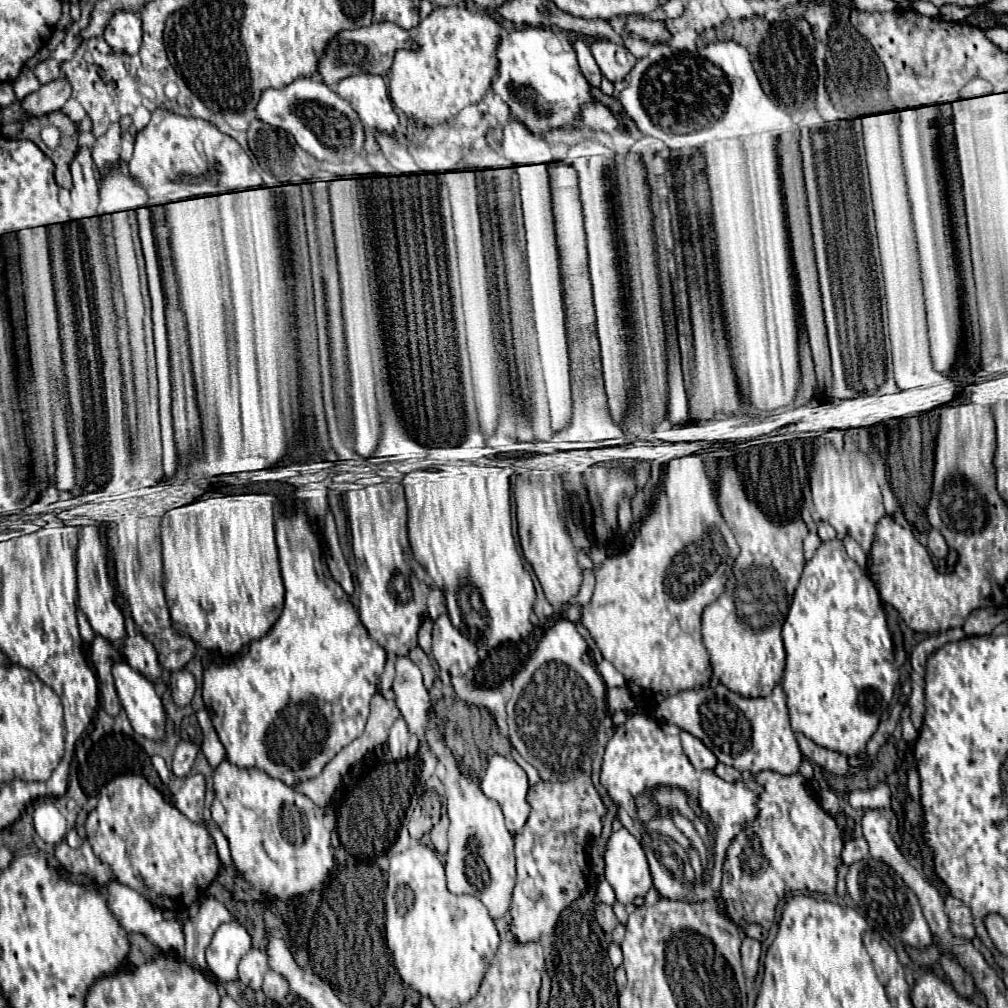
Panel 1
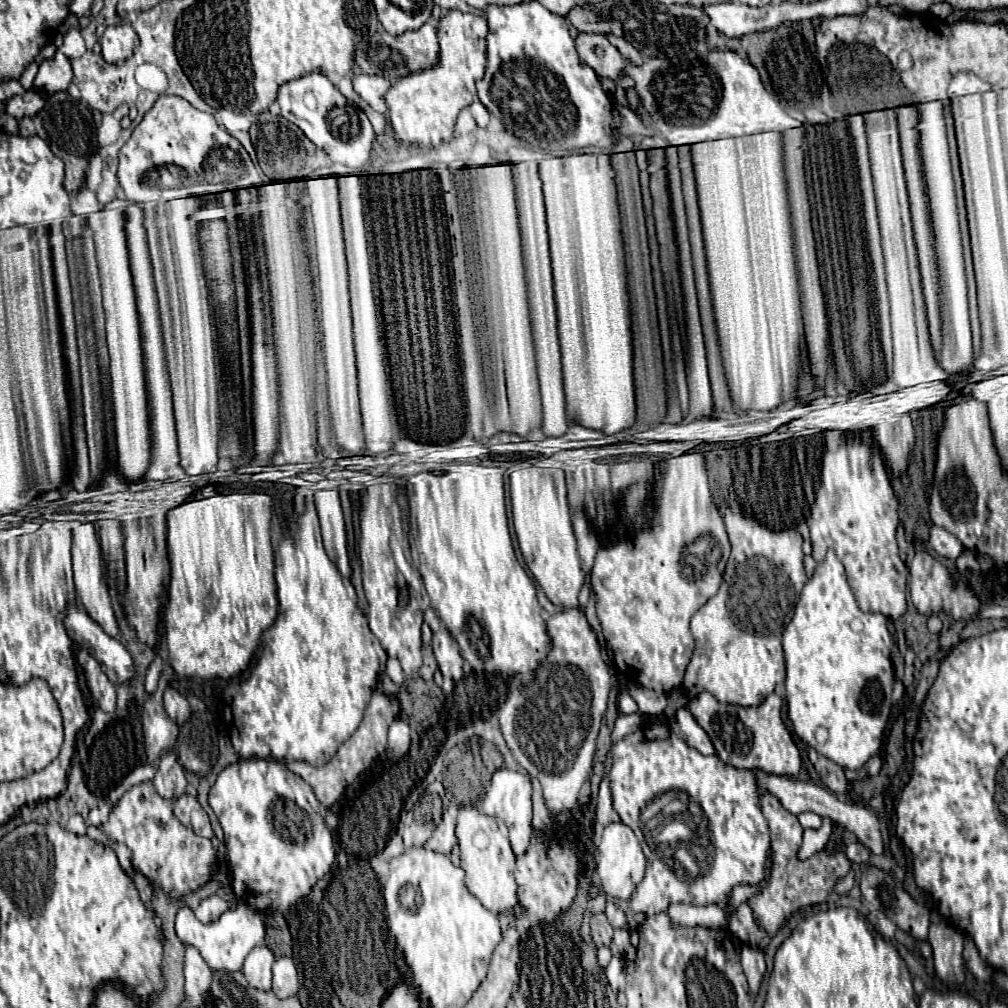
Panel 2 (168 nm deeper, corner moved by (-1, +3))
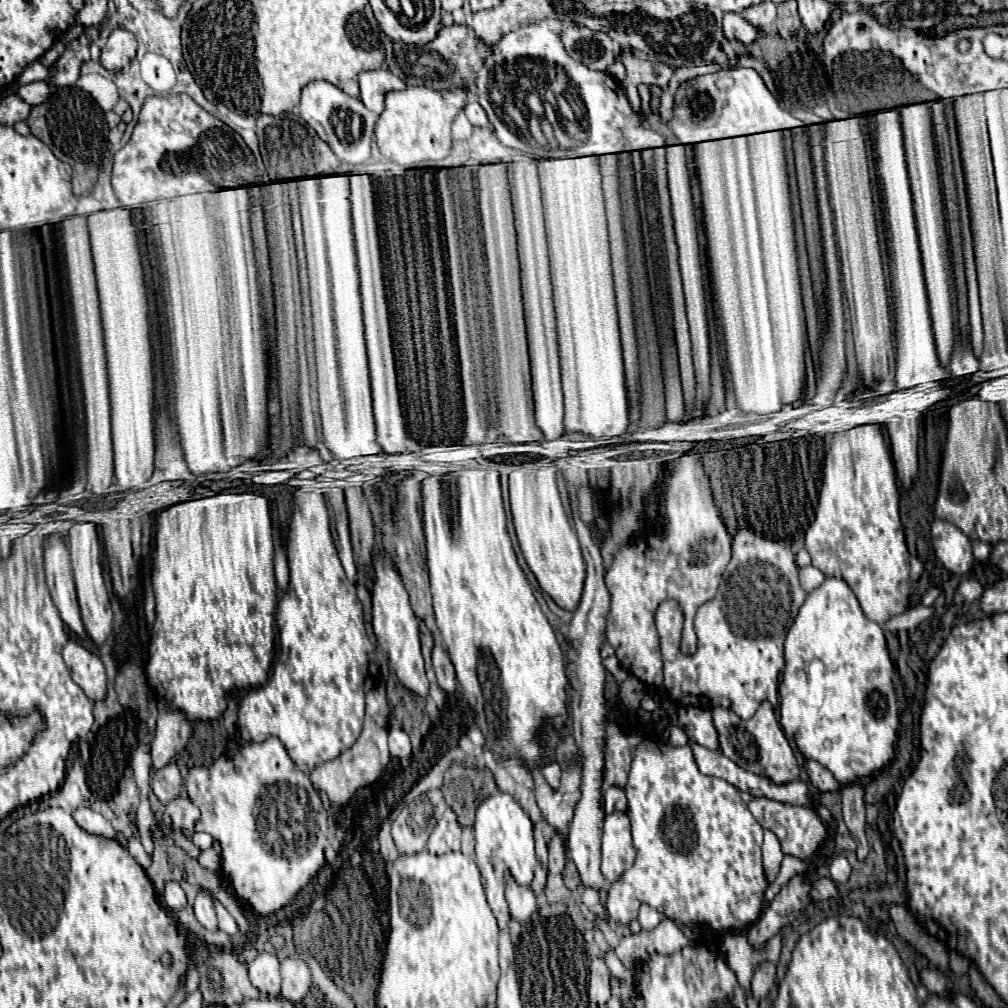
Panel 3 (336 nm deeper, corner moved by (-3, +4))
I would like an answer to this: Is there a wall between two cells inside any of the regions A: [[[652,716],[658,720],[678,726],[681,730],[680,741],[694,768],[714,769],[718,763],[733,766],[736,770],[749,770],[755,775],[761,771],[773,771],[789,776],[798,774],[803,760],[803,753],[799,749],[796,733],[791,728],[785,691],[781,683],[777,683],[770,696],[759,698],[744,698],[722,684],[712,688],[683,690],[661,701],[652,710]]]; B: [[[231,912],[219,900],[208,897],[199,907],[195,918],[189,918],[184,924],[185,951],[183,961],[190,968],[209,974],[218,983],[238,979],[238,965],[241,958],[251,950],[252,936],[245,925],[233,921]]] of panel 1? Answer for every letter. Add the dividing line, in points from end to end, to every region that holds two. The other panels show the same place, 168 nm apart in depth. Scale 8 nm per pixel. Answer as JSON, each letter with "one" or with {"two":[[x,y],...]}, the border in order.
{"A":{"two":[[681,730],[685,729],[692,733],[715,756],[718,762]]},"B":{"two":[[232,920],[225,921],[214,932],[204,950],[207,972]]}}

